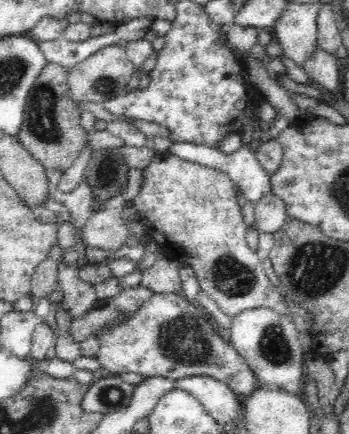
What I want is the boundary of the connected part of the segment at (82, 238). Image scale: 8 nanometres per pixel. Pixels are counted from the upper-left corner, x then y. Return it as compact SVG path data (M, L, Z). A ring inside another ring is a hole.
M130 168L127 172L127 183L124 190L115 197L110 198L110 200L107 200L102 208L95 210L95 213L92 213L92 216L88 218L88 222L86 222L80 230L77 230L74 226L74 235L78 237L80 244L84 244L86 247L96 247L102 249L102 251L115 253L121 246L125 245L124 242L126 242L130 236L136 236L138 239L140 234L146 235L150 233L150 228L142 223L141 217L129 223L124 221L124 206L126 206L126 202L135 200L141 189L142 181L143 169Z

